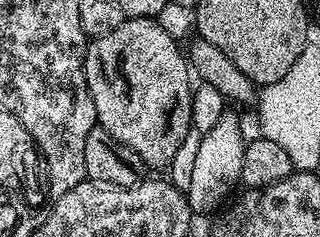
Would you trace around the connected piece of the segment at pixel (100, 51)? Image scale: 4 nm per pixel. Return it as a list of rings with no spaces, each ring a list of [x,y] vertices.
[[[127,17],[115,29],[111,29],[111,33],[96,36],[86,46],[85,49],[85,80],[87,81],[87,89],[91,93],[91,101],[95,105],[95,113],[97,114],[97,122],[101,128],[107,133],[111,133],[111,137],[115,137],[123,145],[127,145],[131,149],[135,149],[135,153],[139,153],[139,157],[146,165],[146,168],[165,167],[177,155],[177,150],[181,147],[181,142],[188,135],[191,135],[191,101],[193,93],[191,90],[191,68],[187,62],[183,51],[177,48],[175,40],[169,36],[169,31],[165,27],[157,24],[158,20],[153,17]]]

